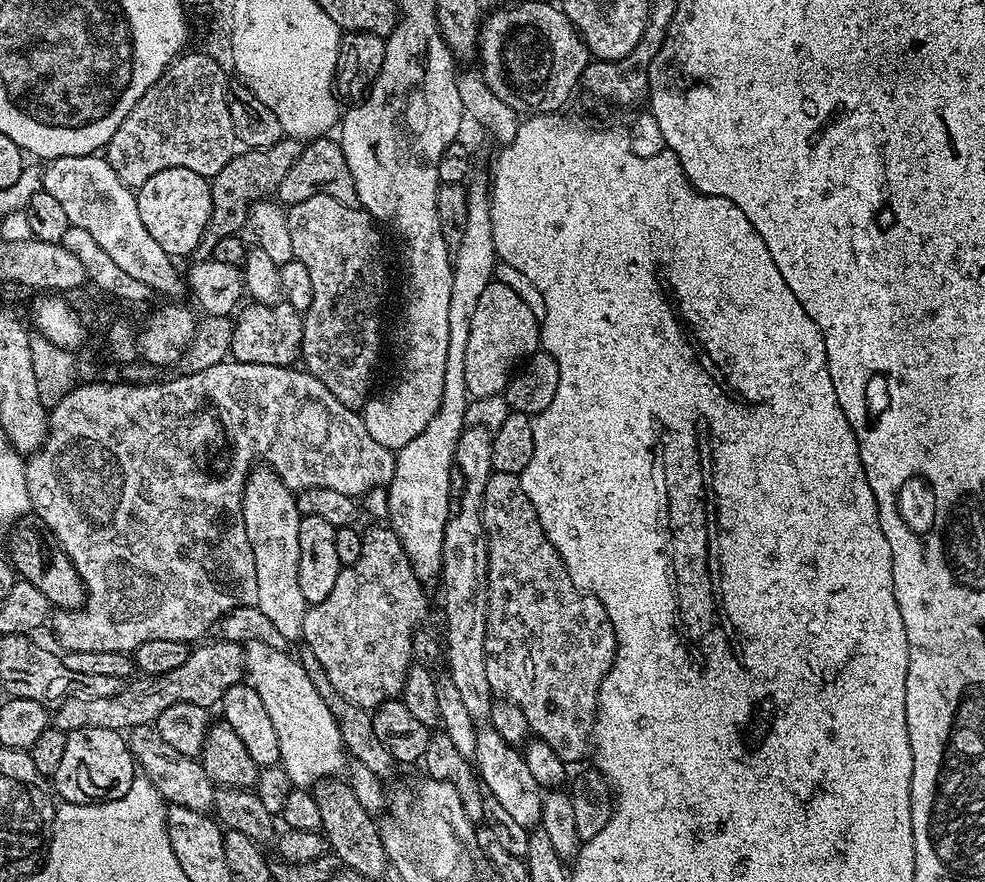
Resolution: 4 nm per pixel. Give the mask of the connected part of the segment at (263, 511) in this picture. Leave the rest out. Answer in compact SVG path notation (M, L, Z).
M267 466L253 467L244 487L242 518L246 526L246 538L254 554L254 574L258 574L255 605L288 642L298 640L303 635L301 626L308 609L302 586L298 586L298 526L301 515L296 496L282 482L280 475Z

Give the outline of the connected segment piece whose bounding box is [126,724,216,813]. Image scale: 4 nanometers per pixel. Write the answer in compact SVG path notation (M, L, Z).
M143 724L127 733L128 748L136 759L139 771L151 780L154 787L169 805L186 806L186 810L207 813L216 803L216 791L210 778L206 778L206 770L199 759L181 754L174 750L156 733L155 727Z

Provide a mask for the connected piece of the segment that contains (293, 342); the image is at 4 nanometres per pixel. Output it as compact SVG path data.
M245 303L234 316L231 359L243 364L295 365L300 356L303 325L303 315L289 304Z

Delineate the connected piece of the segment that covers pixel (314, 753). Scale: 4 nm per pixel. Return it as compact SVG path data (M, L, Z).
M249 640L244 644L244 666L247 683L258 690L258 698L266 706L270 714L270 722L274 722L274 731L278 733L278 750L280 751L279 767L286 770L293 788L311 789L322 780L339 777L345 771L346 751L338 722L330 712L318 690L314 688L310 677L295 655L287 656L284 648L266 646L266 642Z

